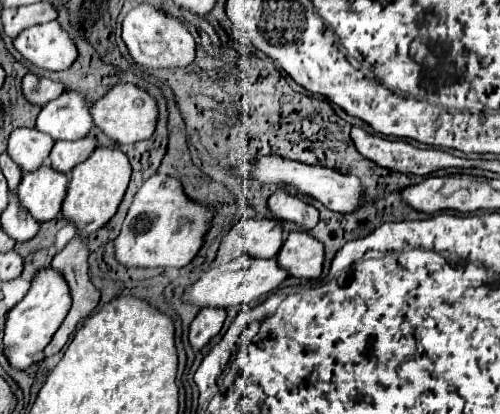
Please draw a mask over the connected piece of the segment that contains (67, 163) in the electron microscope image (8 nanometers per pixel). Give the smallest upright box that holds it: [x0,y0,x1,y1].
[50,138,96,174]

